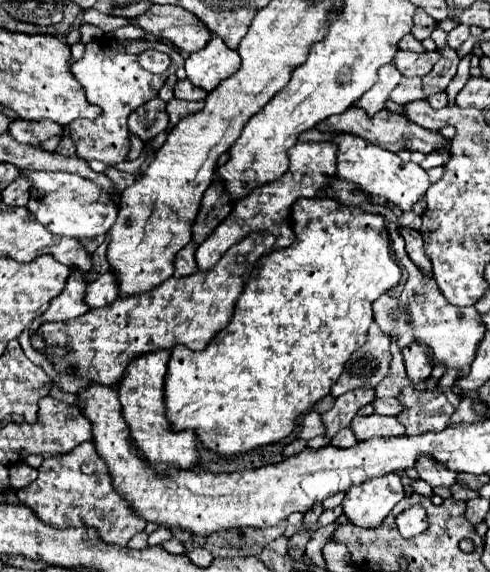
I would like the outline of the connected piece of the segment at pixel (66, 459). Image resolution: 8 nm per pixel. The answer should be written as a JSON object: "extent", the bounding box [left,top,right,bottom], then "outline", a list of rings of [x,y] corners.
{"extent":[17,441,145,547],"outline":[[[91,441],[81,443],[77,451],[61,455],[61,459],[45,459],[37,471],[39,477],[19,489],[17,497],[23,505],[31,507],[43,523],[57,529],[93,527],[103,543],[119,547],[125,547],[133,535],[145,529],[145,519],[139,519],[133,507],[115,491],[109,469]]]}

